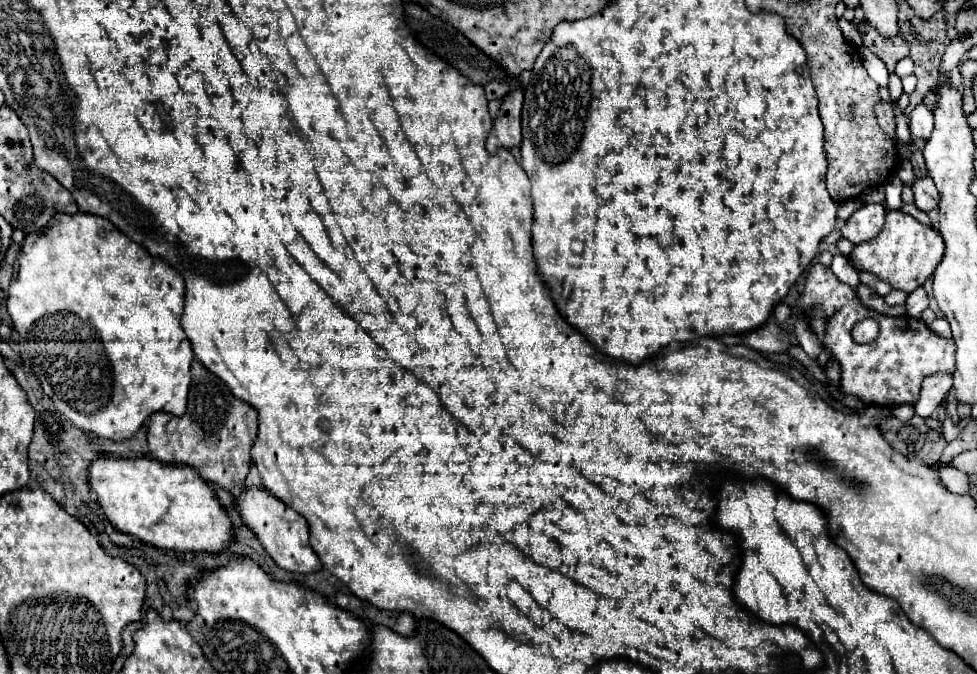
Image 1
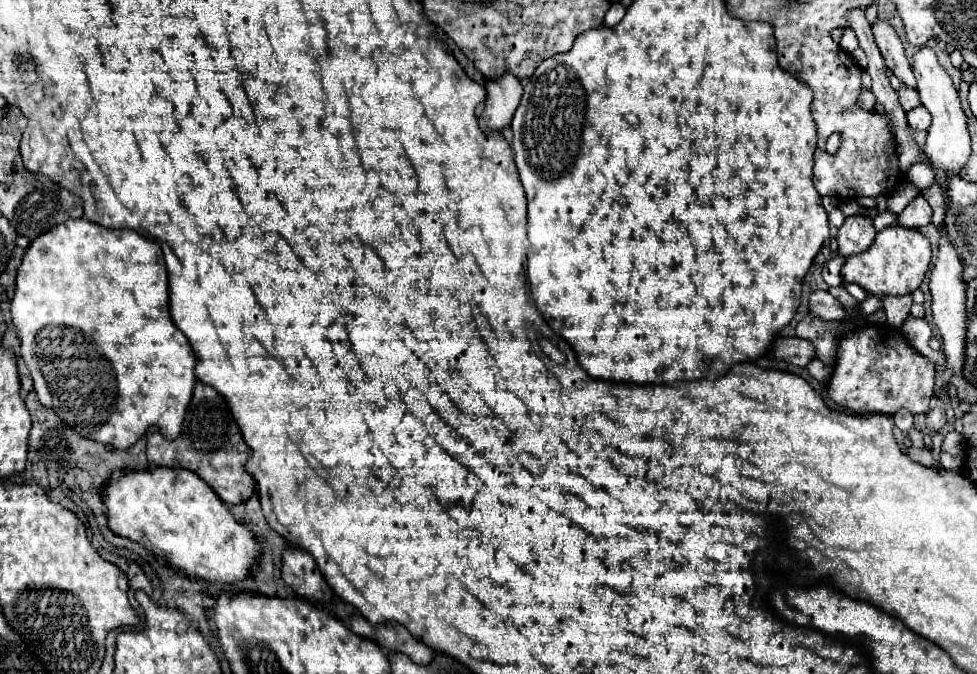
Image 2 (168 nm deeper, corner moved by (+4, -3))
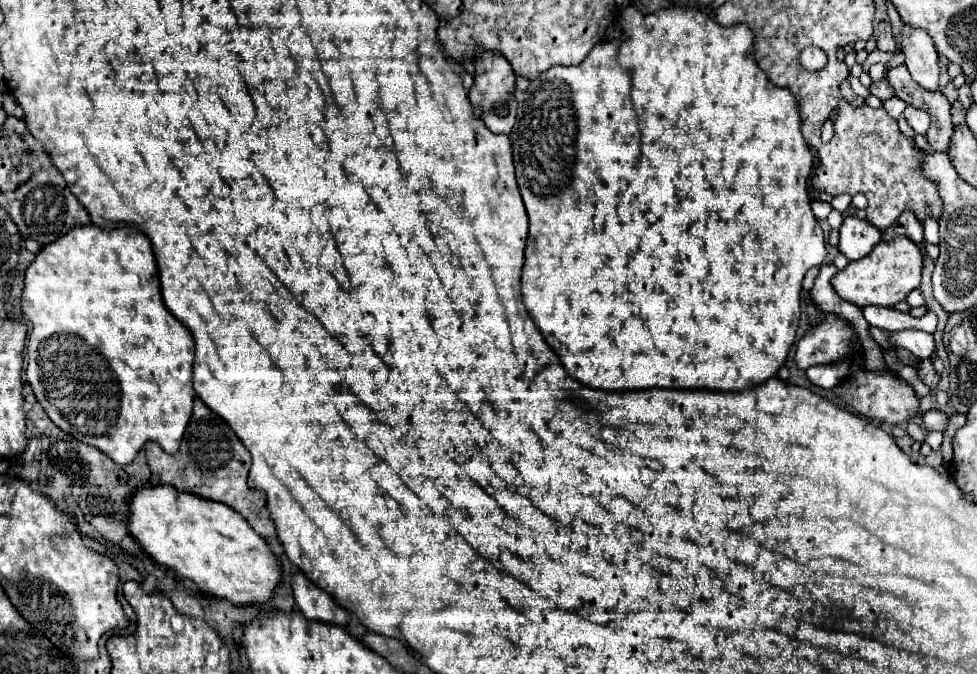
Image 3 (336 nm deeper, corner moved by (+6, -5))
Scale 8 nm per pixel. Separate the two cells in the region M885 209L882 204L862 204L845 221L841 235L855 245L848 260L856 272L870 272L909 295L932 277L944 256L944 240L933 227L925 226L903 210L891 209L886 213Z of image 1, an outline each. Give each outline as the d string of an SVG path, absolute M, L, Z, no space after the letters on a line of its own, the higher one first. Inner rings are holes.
M862 204L861 208L845 221L841 228L842 238L854 245L876 238L886 220L885 209L882 204Z
M891 209L886 213L883 229L878 232L878 236L855 245L848 260L856 272L870 272L878 279L888 282L893 289L909 295L932 277L944 251L944 240L937 230L918 222L901 209Z

